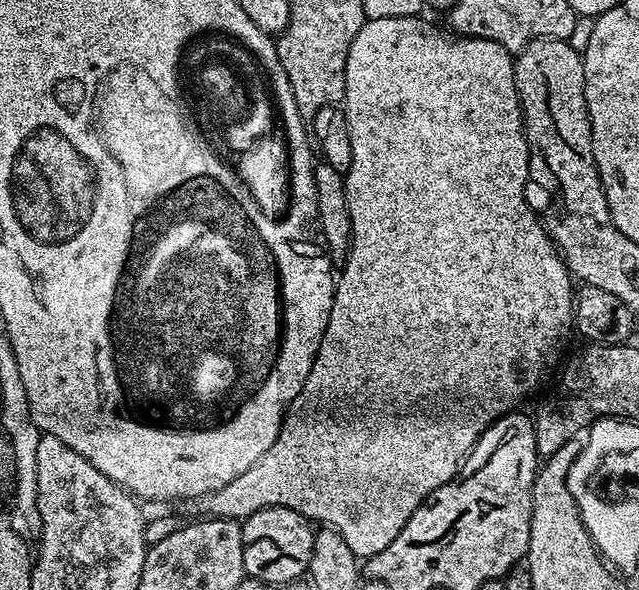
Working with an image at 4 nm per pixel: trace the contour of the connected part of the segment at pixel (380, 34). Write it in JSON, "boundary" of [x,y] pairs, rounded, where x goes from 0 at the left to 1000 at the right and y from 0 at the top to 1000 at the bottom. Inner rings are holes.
{"boundary":[[[656,27],[576,32],[560,59],[554,59],[554,73],[548,73],[535,186],[545,210],[551,261],[548,283],[538,295],[551,407],[537,437],[538,458],[534,463],[531,458],[523,476],[510,568],[504,568],[491,622],[485,622],[473,663],[466,663],[451,688],[423,764],[416,764],[397,792],[379,798],[372,812],[326,837],[316,849],[326,868],[321,871],[332,880],[380,880],[424,856],[454,859],[490,886],[529,900],[529,907],[541,914],[541,927],[548,927],[560,947],[604,934],[604,927],[623,914],[623,900],[635,893],[642,873],[648,873],[685,825],[715,814],[714,793],[725,785],[726,773],[746,759],[765,720],[787,700],[803,698],[812,688],[808,685],[844,649],[876,576],[898,551],[898,471],[883,451],[883,437],[858,402],[851,380],[826,349],[820,329],[826,315],[826,244],[820,227],[820,190],[814,186],[814,163],[808,153],[803,92],[778,69],[721,63],[707,53],[693,56],[685,44],[657,34]]]}

